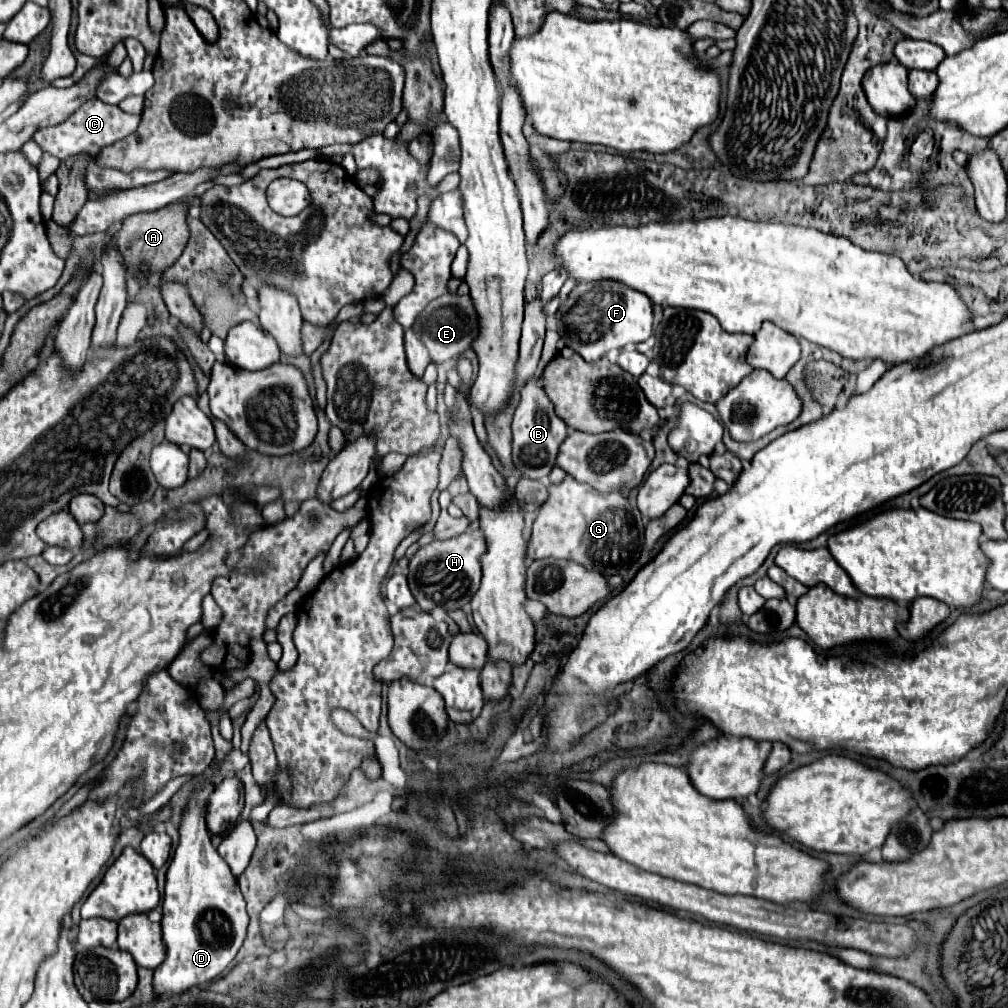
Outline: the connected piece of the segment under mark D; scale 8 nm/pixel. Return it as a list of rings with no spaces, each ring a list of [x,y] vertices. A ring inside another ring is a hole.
[[[211,778],[195,782],[193,798],[179,828],[179,846],[167,868],[165,896],[163,896],[163,942],[165,960],[153,972],[153,992],[157,1000],[189,990],[189,986],[215,980],[235,958],[243,940],[249,916],[245,912],[245,900],[239,892],[237,878],[233,878],[225,860],[211,846],[211,834],[205,826],[207,794],[213,790]]]

